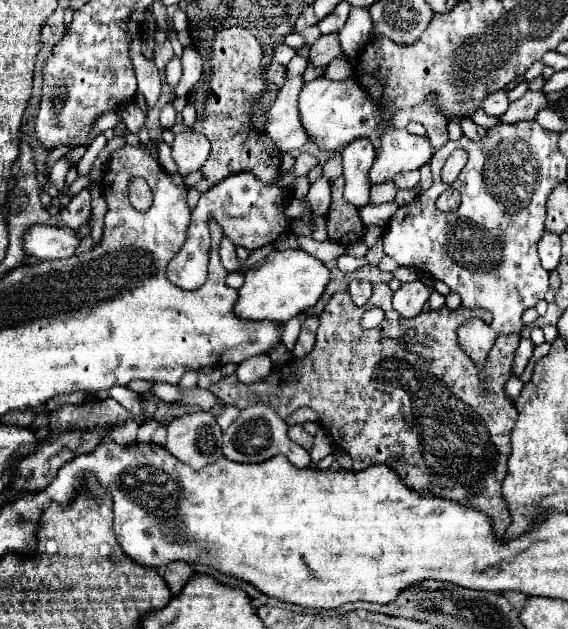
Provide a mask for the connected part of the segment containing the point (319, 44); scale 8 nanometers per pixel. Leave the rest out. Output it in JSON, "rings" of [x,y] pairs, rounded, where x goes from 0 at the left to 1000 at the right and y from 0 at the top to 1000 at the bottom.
{"rings":[[[593,52],[565,56],[548,75],[544,75],[544,94],[555,107],[572,107],[583,94],[600,87],[600,72],[593,62]]]}

